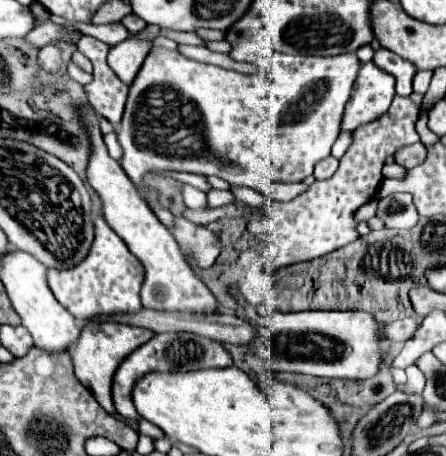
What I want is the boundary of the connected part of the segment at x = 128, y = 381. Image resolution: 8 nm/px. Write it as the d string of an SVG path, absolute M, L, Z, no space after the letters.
M160 333L154 335L148 343L144 343L142 347L138 347L138 351L130 353L122 365L118 367L116 375L114 375L114 405L118 409L118 413L122 417L128 419L136 419L140 421L142 417L138 417L138 411L134 409L134 401L132 401L132 389L134 385L148 373L160 371L160 373L178 373L178 371L198 371L198 369L210 369L210 367L230 367L232 365L232 357L230 353L222 347L222 343L218 341L210 341L206 337L198 337L198 335L190 335L190 333Z

